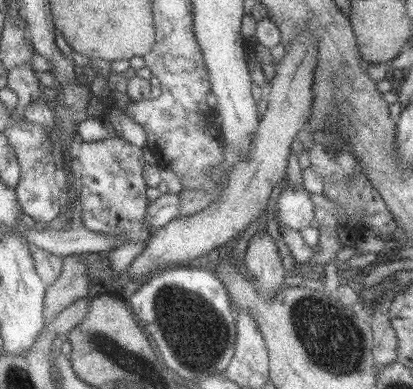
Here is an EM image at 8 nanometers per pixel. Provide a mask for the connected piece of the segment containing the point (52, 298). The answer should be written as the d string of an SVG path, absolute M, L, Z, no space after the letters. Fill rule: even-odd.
M79 254L64 256L62 263L61 274L45 289L43 318L47 325L62 309L87 296L87 267L80 263Z

